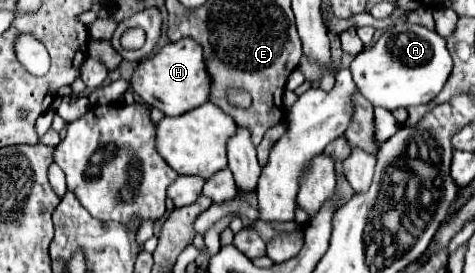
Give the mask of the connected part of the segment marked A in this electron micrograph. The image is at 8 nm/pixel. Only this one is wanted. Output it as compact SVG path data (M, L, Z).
M398 22L398 26L382 32L376 44L364 48L350 64L350 72L360 94L368 98L374 108L380 106L390 112L430 102L442 90L450 70L452 58L446 50L444 38L424 26L406 22Z

